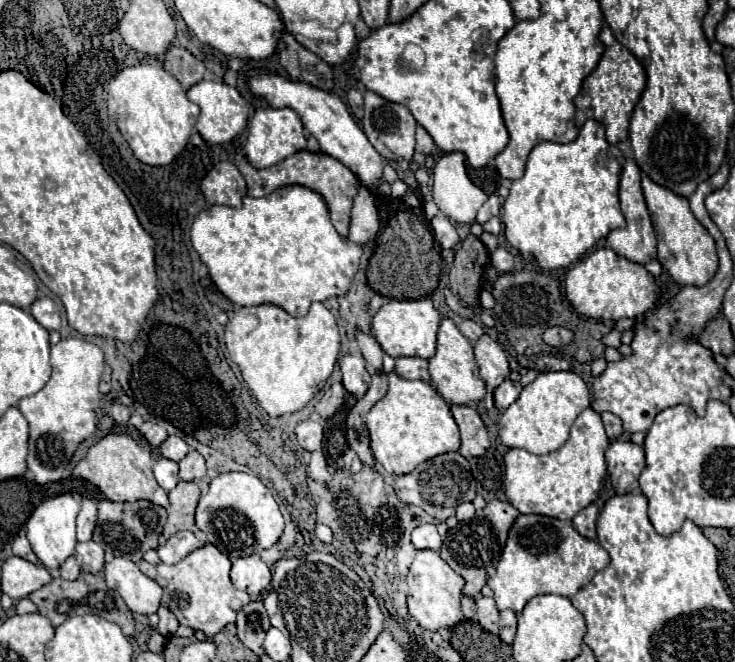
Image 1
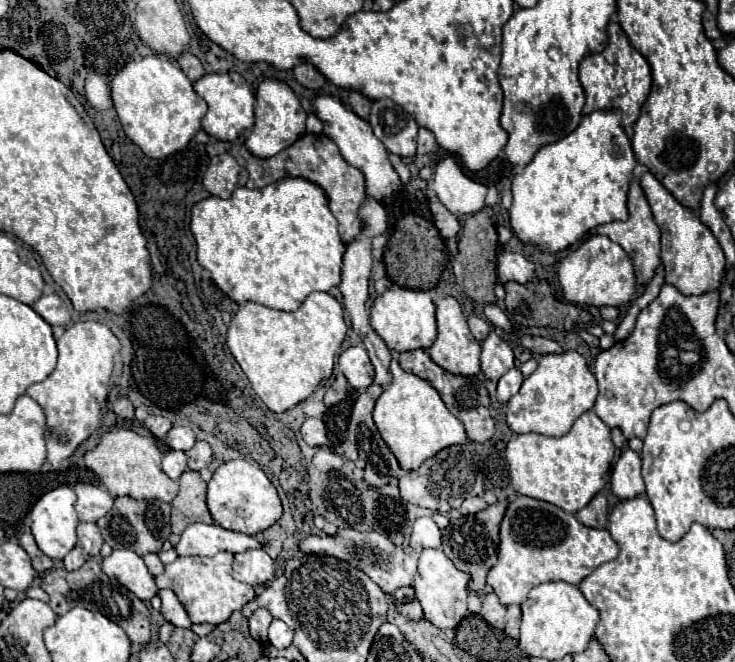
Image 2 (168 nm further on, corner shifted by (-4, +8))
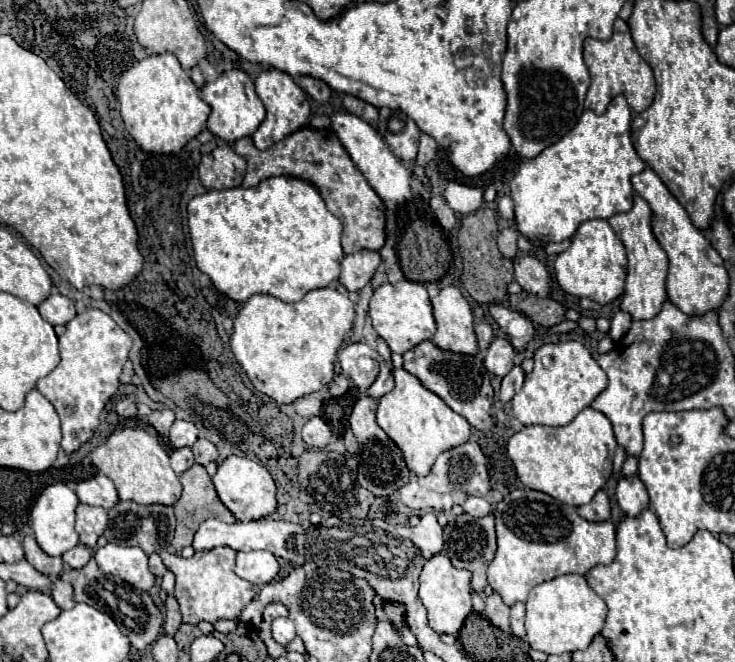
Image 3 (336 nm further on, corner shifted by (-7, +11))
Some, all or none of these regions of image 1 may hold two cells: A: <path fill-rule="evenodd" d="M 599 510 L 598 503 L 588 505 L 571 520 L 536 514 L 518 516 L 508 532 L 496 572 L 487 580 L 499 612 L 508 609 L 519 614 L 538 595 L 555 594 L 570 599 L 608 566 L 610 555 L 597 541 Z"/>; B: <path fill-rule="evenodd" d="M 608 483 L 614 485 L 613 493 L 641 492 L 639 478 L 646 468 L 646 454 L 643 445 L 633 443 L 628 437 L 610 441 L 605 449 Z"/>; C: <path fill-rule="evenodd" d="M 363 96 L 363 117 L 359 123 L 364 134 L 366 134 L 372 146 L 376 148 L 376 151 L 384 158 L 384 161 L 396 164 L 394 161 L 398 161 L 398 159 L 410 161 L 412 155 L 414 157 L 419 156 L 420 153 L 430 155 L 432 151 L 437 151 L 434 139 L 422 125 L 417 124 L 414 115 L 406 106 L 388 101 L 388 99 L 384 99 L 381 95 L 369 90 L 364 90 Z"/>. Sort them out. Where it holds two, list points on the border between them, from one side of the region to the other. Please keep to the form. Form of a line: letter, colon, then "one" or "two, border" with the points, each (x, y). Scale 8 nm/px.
A: two, border (571, 520), (572, 525), (581, 534), (596, 540)
B: one
C: two, border (417, 124), (414, 132), (414, 151), (416, 154)

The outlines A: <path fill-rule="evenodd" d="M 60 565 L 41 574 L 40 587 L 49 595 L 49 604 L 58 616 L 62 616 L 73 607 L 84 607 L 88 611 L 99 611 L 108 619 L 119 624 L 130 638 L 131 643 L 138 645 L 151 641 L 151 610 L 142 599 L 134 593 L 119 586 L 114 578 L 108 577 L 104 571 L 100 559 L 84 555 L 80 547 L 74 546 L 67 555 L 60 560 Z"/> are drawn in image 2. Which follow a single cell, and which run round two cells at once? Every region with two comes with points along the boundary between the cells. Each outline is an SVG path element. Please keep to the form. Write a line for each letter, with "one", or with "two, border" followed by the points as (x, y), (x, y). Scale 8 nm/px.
A: two, border (88, 557), (75, 570), (68, 570), (60, 566)

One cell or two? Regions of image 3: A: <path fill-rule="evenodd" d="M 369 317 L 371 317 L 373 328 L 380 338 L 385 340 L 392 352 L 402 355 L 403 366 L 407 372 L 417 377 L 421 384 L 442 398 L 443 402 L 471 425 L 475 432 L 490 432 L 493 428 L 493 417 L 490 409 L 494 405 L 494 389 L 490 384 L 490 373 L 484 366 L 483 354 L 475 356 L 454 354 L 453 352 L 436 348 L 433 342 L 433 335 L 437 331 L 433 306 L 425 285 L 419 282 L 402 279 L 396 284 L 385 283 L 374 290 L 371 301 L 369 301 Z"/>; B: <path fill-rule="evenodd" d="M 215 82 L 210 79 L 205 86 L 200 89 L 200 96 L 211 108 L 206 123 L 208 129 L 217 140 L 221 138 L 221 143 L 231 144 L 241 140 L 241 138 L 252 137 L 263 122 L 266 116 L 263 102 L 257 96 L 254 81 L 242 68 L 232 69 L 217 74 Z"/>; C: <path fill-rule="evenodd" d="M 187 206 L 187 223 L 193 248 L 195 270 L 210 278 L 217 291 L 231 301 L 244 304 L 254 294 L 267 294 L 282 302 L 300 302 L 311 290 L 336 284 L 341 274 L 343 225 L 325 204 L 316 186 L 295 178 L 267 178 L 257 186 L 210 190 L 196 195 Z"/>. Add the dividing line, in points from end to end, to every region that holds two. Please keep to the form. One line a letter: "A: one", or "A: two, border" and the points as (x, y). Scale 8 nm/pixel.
A: two, border (429, 340), (425, 339), (417, 343), (402, 355)
B: one
C: one

